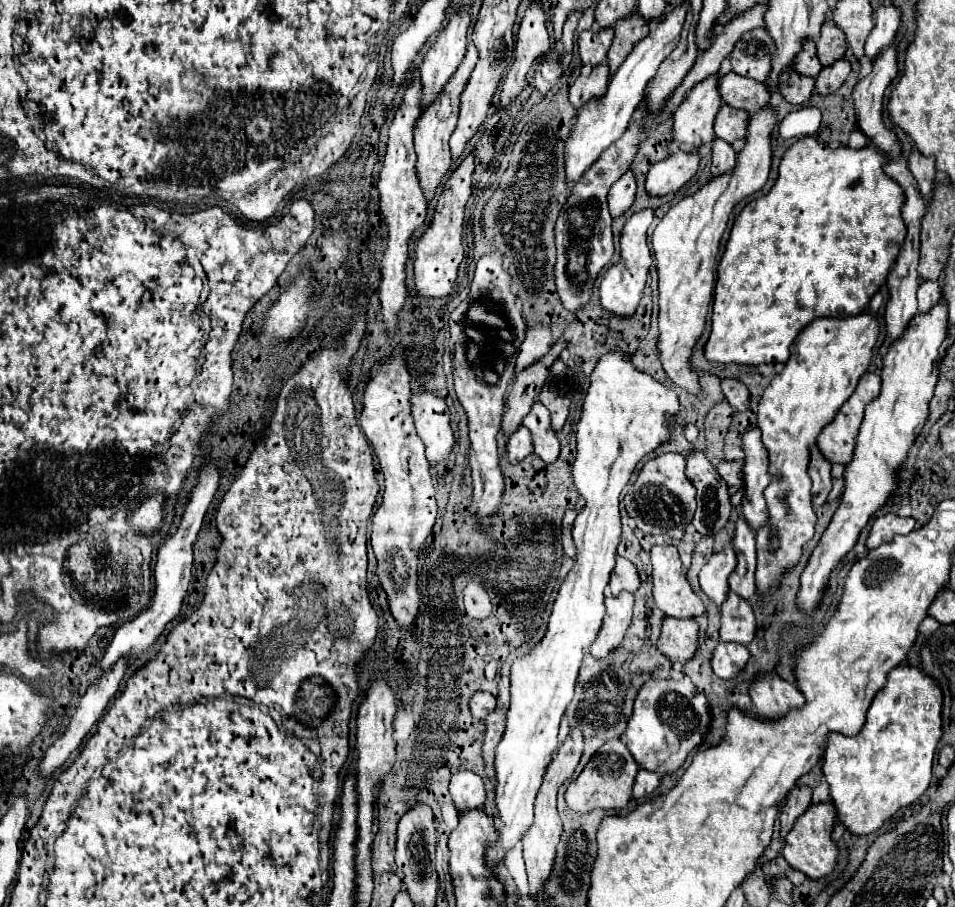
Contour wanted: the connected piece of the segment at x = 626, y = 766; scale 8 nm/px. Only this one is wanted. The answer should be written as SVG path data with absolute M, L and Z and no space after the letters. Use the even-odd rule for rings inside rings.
M611 739L591 757L591 761L579 773L579 777L571 781L571 785L565 791L565 801L569 809L577 813L589 813L597 807L599 809L623 809L627 807L631 799L631 789L633 789L637 771L639 771L639 765L633 759L627 745L623 743L623 739Z

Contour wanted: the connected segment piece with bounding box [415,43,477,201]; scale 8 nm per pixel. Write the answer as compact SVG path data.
M473 43L467 45L467 53L459 65L459 69L455 71L455 75L451 75L451 81L447 81L447 85L443 87L443 93L439 93L439 97L427 105L427 109L423 109L421 117L417 119L417 129L415 129L415 151L417 151L417 173L421 179L421 187L425 191L427 201L433 199L435 189L441 183L441 177L449 171L451 167L451 151L449 151L449 137L455 131L457 125L457 115L459 115L459 95L465 89L465 83L469 81L469 75L473 71L477 63L477 49Z

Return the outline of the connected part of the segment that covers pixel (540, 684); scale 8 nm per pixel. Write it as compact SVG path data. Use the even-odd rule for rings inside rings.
M607 353L599 359L597 367L591 373L591 385L589 391L583 399L583 409L581 409L581 419L577 423L577 457L573 463L573 479L579 489L579 495L585 497L585 507L577 515L575 525L573 525L573 541L577 547L577 557L575 565L565 577L549 623L543 639L535 643L525 655L517 657L513 667L511 667L511 703L507 709L507 719L505 719L505 733L495 747L495 801L499 809L499 821L501 827L497 829L497 839L487 845L485 849L485 861L491 871L495 871L505 855L515 847L517 841L527 833L533 821L533 801L539 793L539 785L543 781L543 773L547 765L551 763L553 753L557 751L559 745L559 723L561 717L573 699L573 689L575 689L575 679L577 671L583 659L583 651L595 641L603 615L605 615L605 605L603 605L603 589L609 583L609 575L615 567L615 555L617 555L617 545L621 539L621 519L619 519L619 493L621 489L629 483L629 477L635 469L635 465L657 449L661 443L669 439L669 433L673 427L673 417L679 411L679 401L677 393L663 383L655 381L651 375L635 369L623 353Z

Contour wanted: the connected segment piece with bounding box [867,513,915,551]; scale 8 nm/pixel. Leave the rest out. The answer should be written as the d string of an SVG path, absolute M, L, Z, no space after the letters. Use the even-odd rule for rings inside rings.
M893 513L881 515L873 521L869 537L867 537L867 549L875 549L883 543L893 541L895 535L907 535L915 529L915 519L913 517L897 517Z

